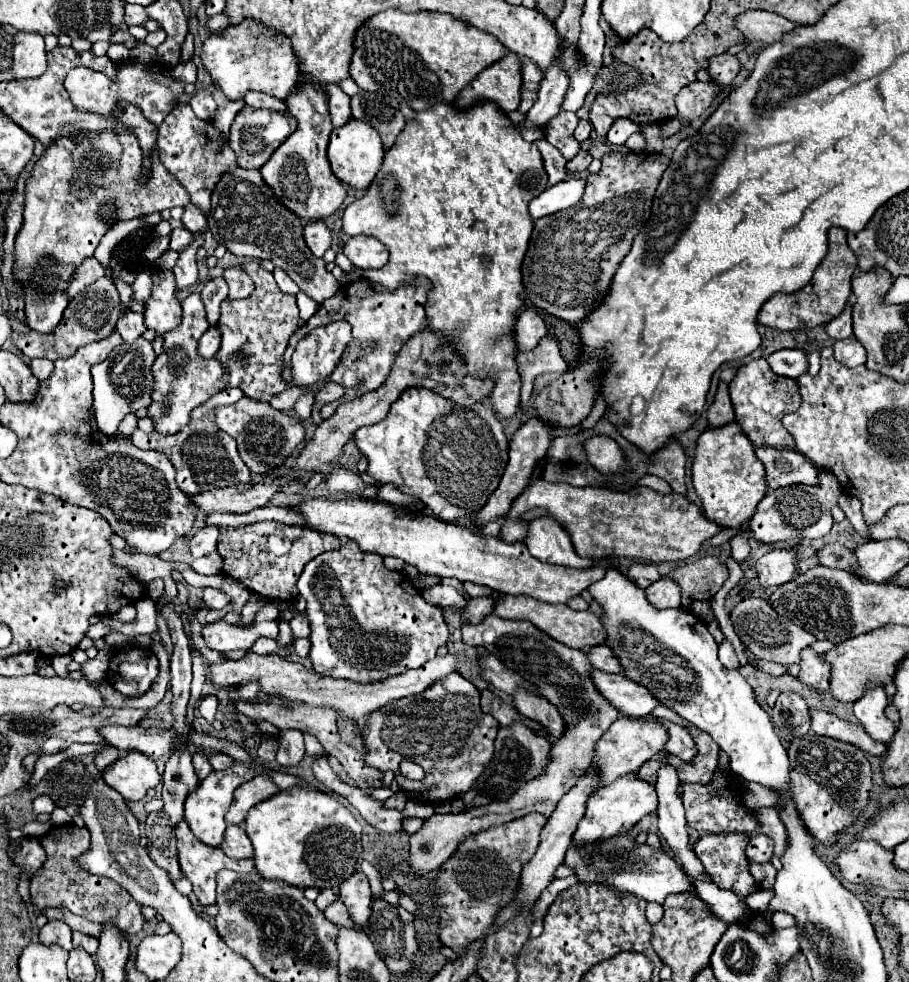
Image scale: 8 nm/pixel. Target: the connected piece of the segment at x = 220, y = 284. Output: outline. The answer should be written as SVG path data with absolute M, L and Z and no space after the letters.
M212 278L204 284L200 296L204 298L210 326L216 326L216 322L220 320L220 304L226 298L226 294L228 294L228 284L224 282L224 278Z

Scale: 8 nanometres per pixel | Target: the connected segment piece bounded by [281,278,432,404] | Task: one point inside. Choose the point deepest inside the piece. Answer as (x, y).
(383, 323)

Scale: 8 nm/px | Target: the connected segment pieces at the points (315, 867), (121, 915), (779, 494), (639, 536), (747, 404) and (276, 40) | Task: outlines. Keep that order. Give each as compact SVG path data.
M294 786L292 790L282 790L266 802L256 804L248 812L244 828L254 846L254 866L258 874L266 880L282 880L296 888L316 886L318 890L338 890L338 886L356 872L356 862L362 854L362 826L354 818L354 814L348 808L344 808L334 796L310 786Z
M74 824L68 826L52 826L48 834L40 838L42 848L46 850L46 862L40 872L36 872L30 880L32 902L44 910L48 906L66 908L78 916L84 916L92 922L108 922L114 920L126 934L138 934L144 926L144 916L140 912L140 904L116 882L104 876L88 874L74 866L76 854L84 852L84 842L90 842L90 832L86 828L78 828Z
M820 472L816 486L792 484L786 488L770 490L760 502L760 508L756 510L752 520L748 522L750 534L762 544L824 538L834 524L830 510L838 504L840 494L842 494L842 488L838 490L838 480L832 472Z
M536 480L530 482L524 492L512 502L510 512L504 516L504 526L500 528L498 538L512 544L512 542L524 542L528 536L528 520L522 518L524 512L530 510L544 510L550 518L554 518L572 538L572 546L578 556L590 556L590 558L604 558L604 556L622 556L622 558L632 558L632 560L652 560L652 562L678 562L686 560L694 554L698 554L700 546L704 540L712 538L720 526L706 520L698 506L692 504L686 496L678 494L658 494L650 488L634 488L628 492L614 492L606 488L574 488L566 482L546 482L546 480Z
M756 358L736 370L734 380L730 382L730 398L734 404L738 424L754 444L794 448L792 434L782 426L782 416L788 412L796 412L802 402L798 394L798 386L792 378L774 374L766 358Z
M246 18L242 24L212 32L202 44L200 58L206 72L228 100L242 100L250 90L286 100L292 90L300 86L300 58L294 54L292 40L286 34L276 34L276 30L256 22L254 18Z

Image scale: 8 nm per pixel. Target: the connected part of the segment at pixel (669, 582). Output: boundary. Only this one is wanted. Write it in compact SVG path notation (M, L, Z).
M660 578L646 588L648 600L656 604L656 608L678 608L680 606L680 586L672 578Z

